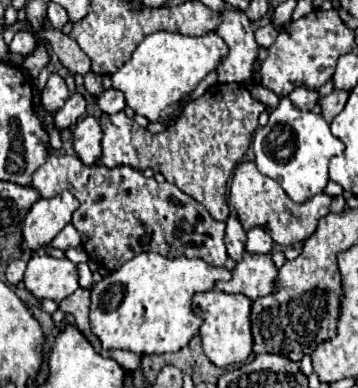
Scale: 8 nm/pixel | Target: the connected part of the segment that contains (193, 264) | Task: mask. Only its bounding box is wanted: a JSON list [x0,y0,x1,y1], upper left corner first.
[90,253,232,355]

